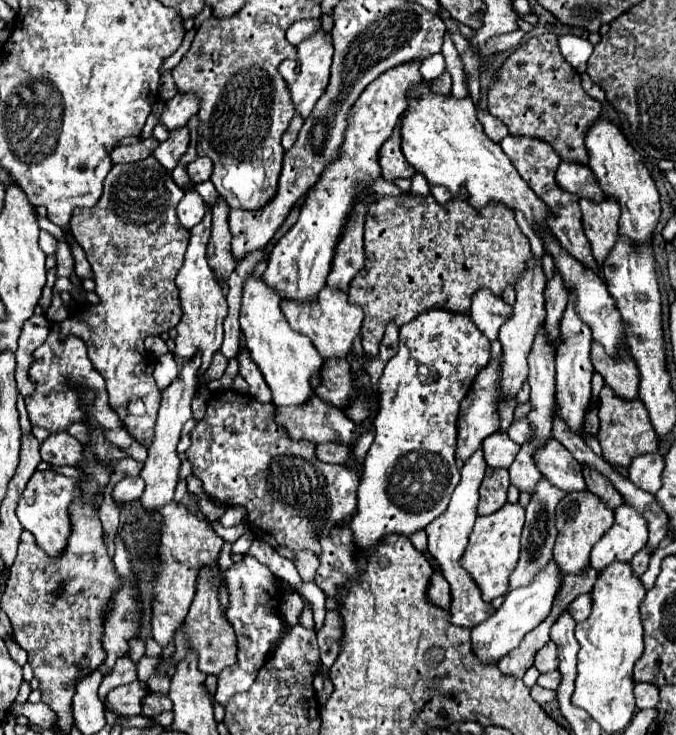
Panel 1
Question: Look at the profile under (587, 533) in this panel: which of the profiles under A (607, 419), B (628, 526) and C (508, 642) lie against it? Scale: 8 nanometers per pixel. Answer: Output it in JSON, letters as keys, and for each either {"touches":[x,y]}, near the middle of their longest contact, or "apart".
{"A":"apart","B":{"touches":[600,538]},"C":{"touches":[557,565]}}

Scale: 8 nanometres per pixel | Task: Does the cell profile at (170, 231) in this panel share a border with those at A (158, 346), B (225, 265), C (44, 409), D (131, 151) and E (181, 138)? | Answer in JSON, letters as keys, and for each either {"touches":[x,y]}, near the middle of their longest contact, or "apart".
{"A":{"touches":[145,347]},"B":"apart","C":{"touches":[105,384]},"D":{"touches":[136,160]},"E":{"touches":[161,163]}}

